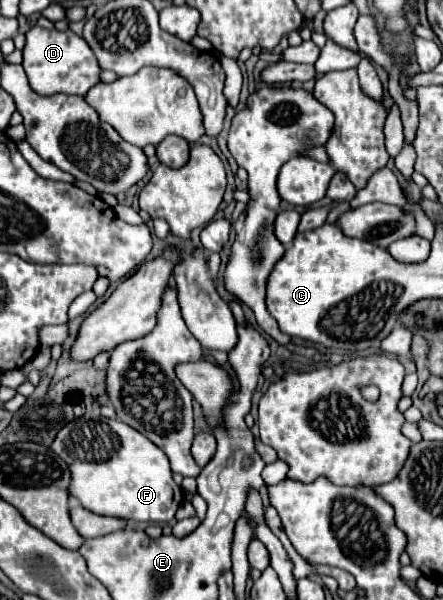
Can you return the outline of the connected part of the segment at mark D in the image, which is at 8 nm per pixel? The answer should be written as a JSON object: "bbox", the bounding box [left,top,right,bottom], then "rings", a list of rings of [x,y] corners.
{"bbox":[22,27,102,97],"rings":[[[32,27],[26,33],[26,45],[24,45],[24,61],[22,67],[28,75],[30,87],[38,95],[56,95],[56,93],[66,93],[66,95],[80,95],[84,97],[90,87],[100,83],[100,73],[102,67],[98,65],[98,59],[90,45],[78,37],[74,31],[56,31],[56,29],[42,29],[42,27]]]}

